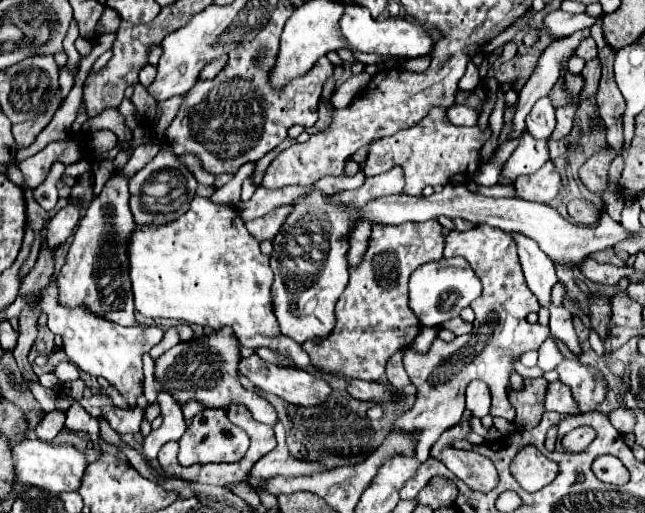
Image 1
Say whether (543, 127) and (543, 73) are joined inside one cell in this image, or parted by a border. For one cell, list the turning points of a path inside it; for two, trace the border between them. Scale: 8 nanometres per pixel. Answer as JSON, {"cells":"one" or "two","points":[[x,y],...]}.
{"cells":"two","points":[[525,126],[526,116],[530,114],[532,108],[534,107],[534,104],[539,99],[542,99],[543,97],[546,97],[548,95]]}

